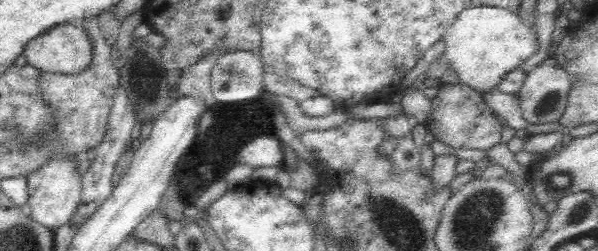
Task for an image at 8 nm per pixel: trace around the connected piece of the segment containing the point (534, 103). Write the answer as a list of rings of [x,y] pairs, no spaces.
[[[548,56],[528,72],[517,96],[528,123],[558,123],[568,105],[570,76]]]

